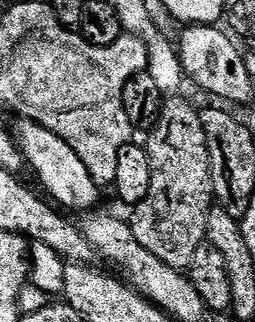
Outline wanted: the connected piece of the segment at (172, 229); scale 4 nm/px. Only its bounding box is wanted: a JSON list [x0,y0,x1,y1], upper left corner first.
[130,95,214,271]

